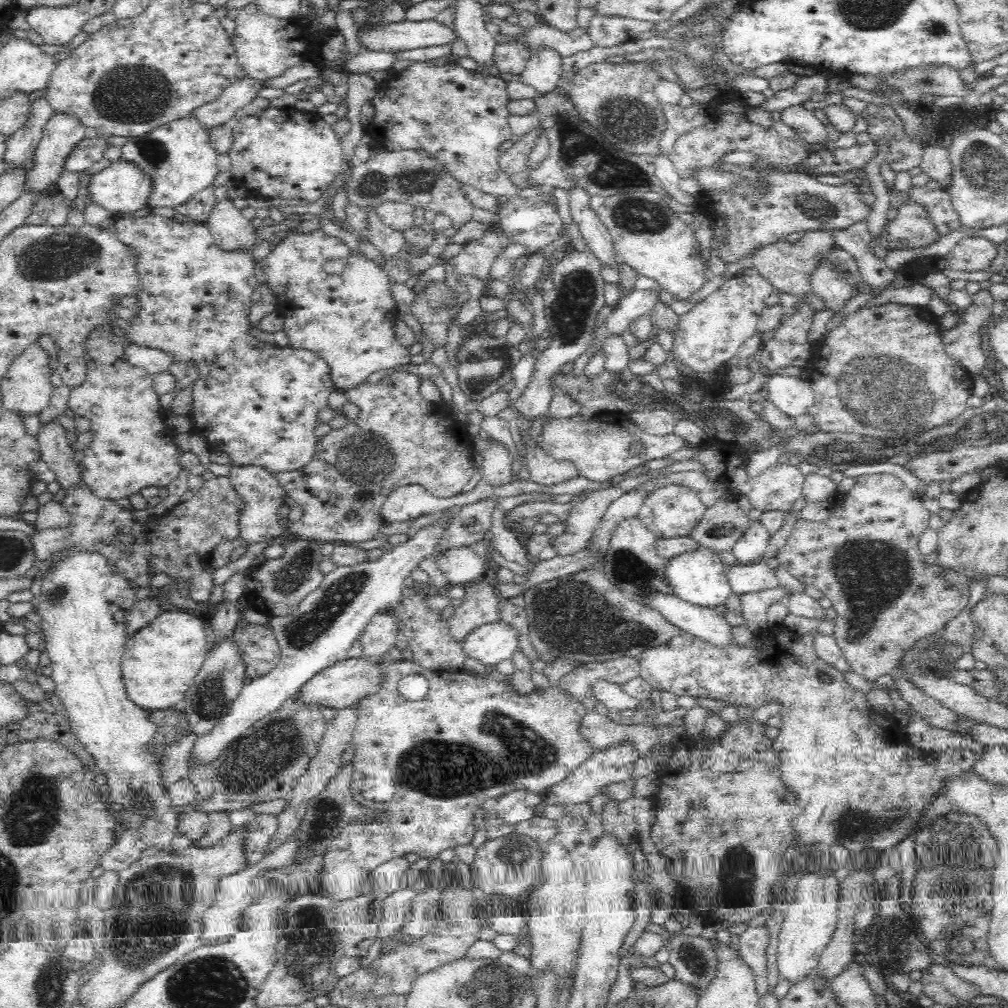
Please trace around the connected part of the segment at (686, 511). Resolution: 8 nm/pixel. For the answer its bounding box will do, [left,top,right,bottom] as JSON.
[636,482,707,540]

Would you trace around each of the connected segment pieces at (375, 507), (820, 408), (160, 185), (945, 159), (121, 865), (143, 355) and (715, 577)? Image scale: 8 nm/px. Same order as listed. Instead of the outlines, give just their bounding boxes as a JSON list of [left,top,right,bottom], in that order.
[[275,372,475,544],[807,303,974,440],[121,117,219,208],[920,145,951,191],[36,552,179,874],[125,344,176,376],[666,546,732,609]]

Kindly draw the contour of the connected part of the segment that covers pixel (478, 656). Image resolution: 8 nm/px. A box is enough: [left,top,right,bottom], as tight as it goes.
[460,622,518,666]

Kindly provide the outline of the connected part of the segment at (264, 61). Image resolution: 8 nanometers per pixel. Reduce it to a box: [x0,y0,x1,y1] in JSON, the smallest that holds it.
[231,3,332,81]

